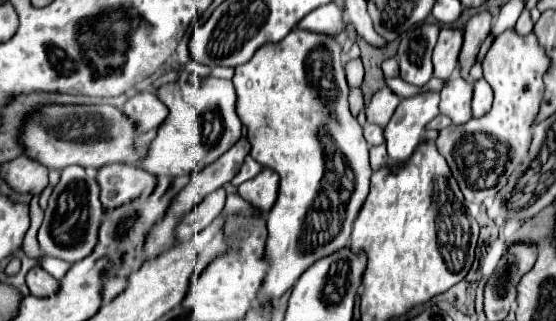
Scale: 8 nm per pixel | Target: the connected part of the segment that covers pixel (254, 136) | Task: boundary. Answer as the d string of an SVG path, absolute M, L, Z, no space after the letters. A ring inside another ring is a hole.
M295 27L283 41L263 45L251 61L235 67L233 85L237 91L235 111L249 131L247 139L251 143L251 157L279 173L279 195L273 209L267 213L269 237L265 259L269 269L257 297L257 305L273 305L315 261L347 247L353 221L369 193L369 177L373 173L369 167L369 145L363 139L361 125L347 105L349 85L337 37ZM335 183L355 183L355 189L347 191Z

